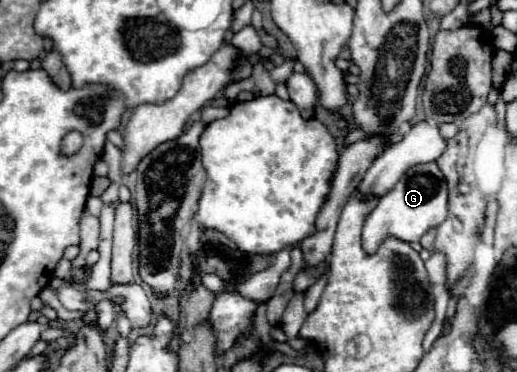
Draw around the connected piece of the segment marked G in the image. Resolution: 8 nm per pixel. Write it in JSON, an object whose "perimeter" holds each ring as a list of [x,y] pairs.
{"perimeter":[[[437,162],[417,164],[409,168],[407,174],[401,176],[401,180],[387,194],[381,196],[377,208],[367,216],[363,226],[363,248],[365,252],[373,254],[387,236],[395,236],[405,242],[419,242],[429,228],[439,226],[447,218],[447,210],[449,190]]]}

